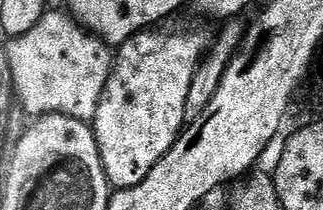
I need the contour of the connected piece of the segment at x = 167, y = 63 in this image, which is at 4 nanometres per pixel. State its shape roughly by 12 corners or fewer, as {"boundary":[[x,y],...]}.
{"boundary":[[143,31],[117,46],[92,122],[115,190],[187,124],[212,37]]}

